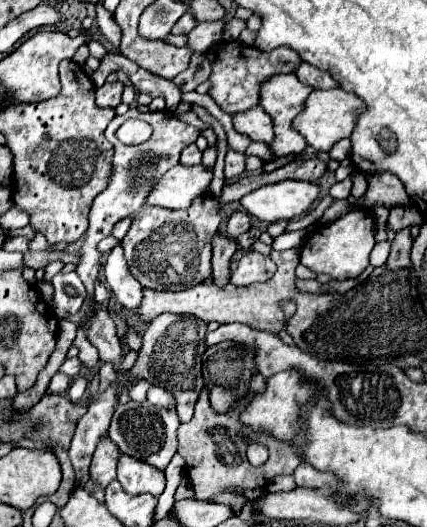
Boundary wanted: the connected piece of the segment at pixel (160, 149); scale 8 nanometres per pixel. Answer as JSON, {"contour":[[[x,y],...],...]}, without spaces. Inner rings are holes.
{"contour":[[[129,109],[125,115],[117,115],[109,127],[105,129],[105,137],[107,141],[113,145],[113,171],[109,175],[109,183],[105,187],[105,191],[101,191],[93,205],[91,205],[91,213],[89,213],[89,229],[83,237],[83,245],[81,245],[81,261],[77,265],[77,275],[81,277],[85,289],[87,289],[87,299],[89,299],[89,311],[87,315],[77,323],[77,337],[73,341],[73,345],[79,349],[79,361],[83,367],[87,367],[89,371],[93,371],[93,375],[97,377],[99,375],[99,353],[97,349],[91,345],[91,341],[87,339],[87,327],[85,323],[93,317],[93,311],[95,311],[95,297],[93,297],[93,283],[99,275],[99,269],[101,269],[101,253],[97,249],[97,243],[111,235],[111,229],[117,221],[129,217],[129,215],[135,215],[139,213],[139,209],[145,205],[145,199],[147,195],[151,193],[151,189],[161,181],[161,177],[173,167],[179,163],[179,155],[181,151],[189,145],[189,143],[195,143],[195,139],[199,137],[199,129],[197,127],[191,127],[179,119],[175,119],[173,113],[169,111],[155,111],[155,113],[139,113],[137,109]],[[129,117],[141,117],[143,121],[147,121],[151,127],[153,127],[153,135],[149,141],[141,143],[141,145],[123,145],[117,137],[115,137],[115,129],[127,121]]]}

